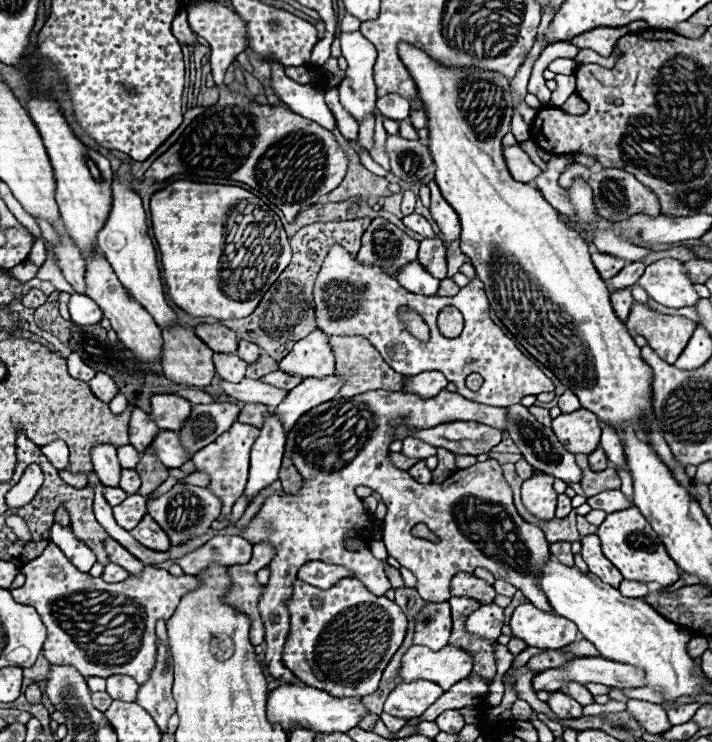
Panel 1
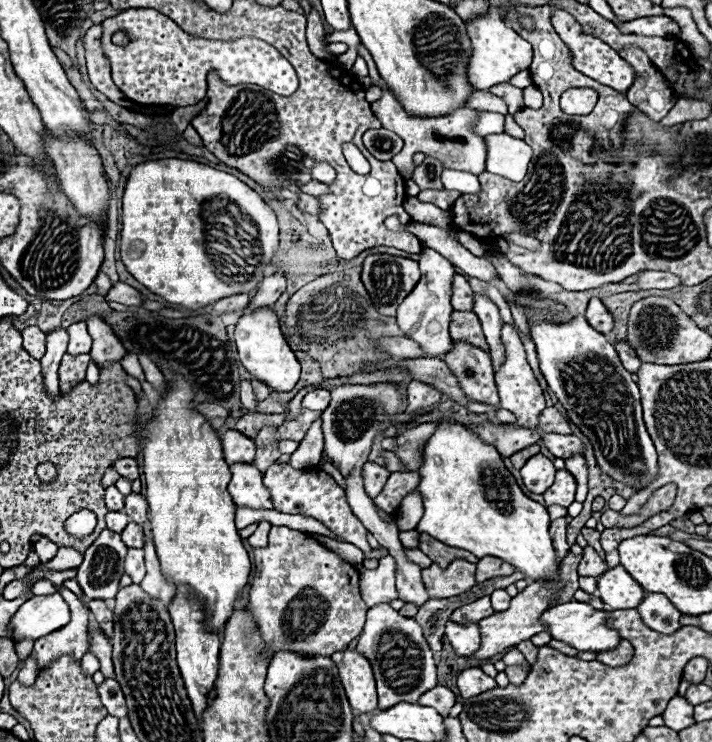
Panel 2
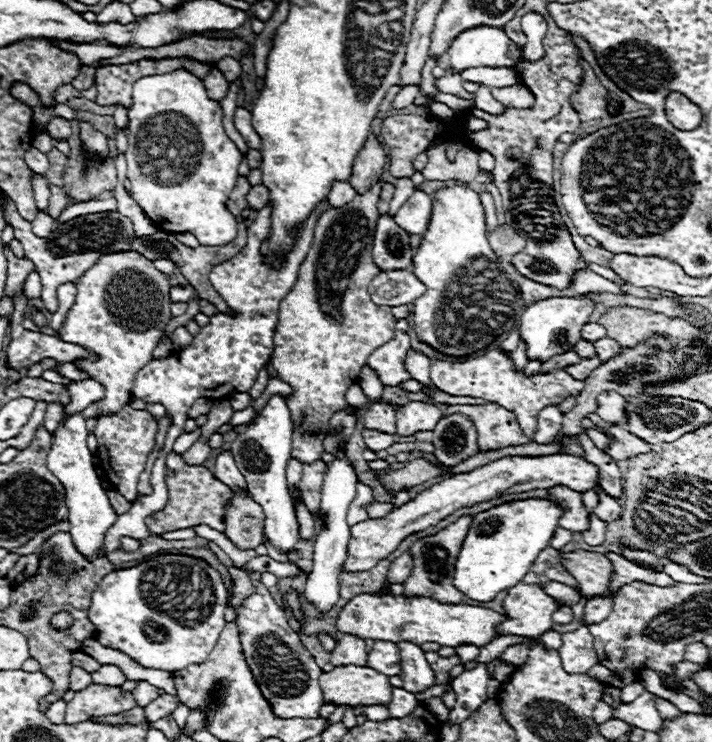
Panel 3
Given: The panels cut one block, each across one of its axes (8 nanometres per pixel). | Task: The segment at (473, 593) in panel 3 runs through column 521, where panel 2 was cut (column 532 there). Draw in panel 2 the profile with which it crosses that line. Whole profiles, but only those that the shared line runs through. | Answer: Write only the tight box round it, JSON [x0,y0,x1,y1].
[416,420,560,582]

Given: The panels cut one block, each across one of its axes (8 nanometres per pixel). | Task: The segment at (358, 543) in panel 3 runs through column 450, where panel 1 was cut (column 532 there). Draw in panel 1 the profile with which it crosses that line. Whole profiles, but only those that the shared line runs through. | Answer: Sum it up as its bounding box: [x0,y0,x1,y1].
[522,474,556,520]

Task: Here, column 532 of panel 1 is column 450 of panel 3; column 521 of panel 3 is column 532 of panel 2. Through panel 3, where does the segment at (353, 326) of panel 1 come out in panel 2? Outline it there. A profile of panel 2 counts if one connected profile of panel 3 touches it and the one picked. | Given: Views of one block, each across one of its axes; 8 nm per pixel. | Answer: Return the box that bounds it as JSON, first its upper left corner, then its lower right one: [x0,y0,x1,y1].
[496,324,546,428]

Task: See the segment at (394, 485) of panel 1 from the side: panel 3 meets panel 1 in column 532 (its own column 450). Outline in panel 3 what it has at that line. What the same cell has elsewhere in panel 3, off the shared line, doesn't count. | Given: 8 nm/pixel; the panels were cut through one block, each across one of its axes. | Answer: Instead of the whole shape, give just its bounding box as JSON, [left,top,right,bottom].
[404,516,472,604]

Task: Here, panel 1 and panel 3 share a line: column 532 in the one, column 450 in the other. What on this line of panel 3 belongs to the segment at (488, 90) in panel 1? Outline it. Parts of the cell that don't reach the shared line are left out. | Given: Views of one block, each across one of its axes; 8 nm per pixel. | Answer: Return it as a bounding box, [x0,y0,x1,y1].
[414,188,524,356]

